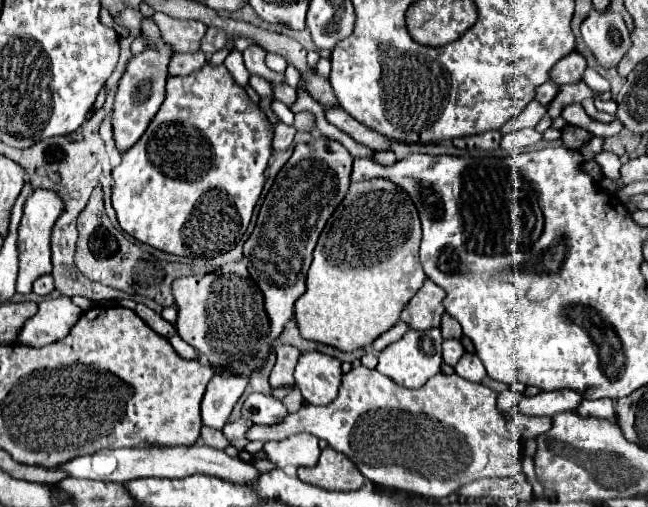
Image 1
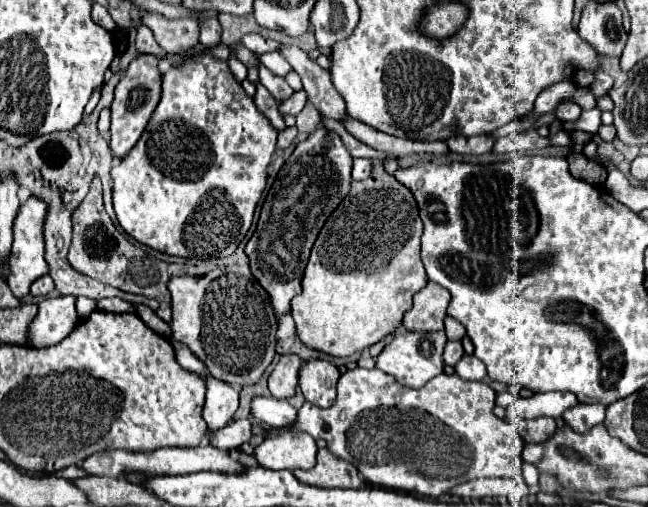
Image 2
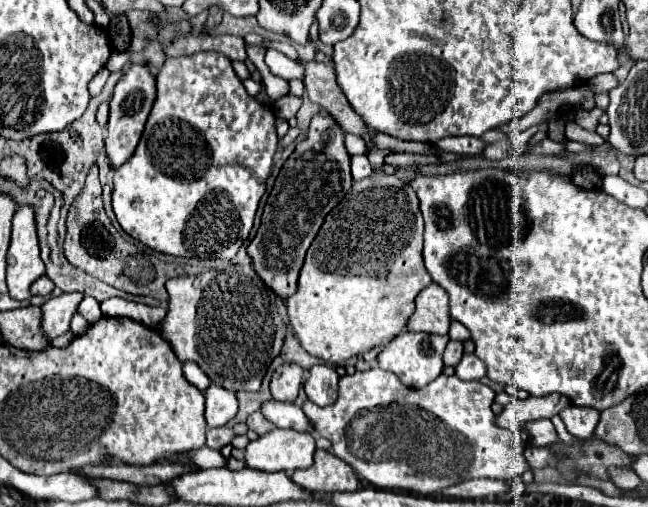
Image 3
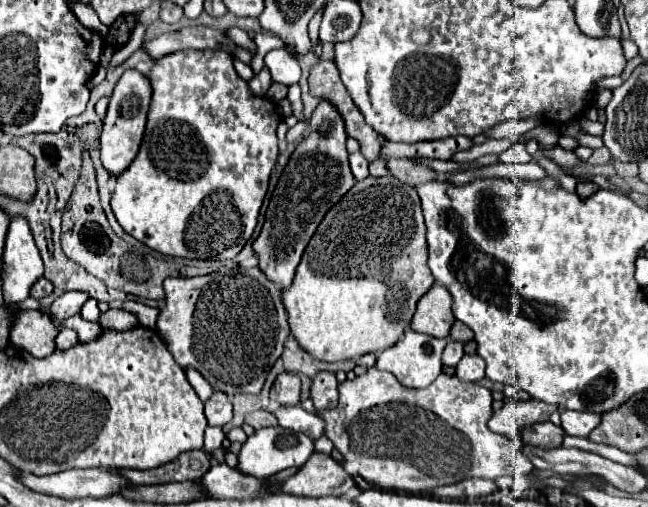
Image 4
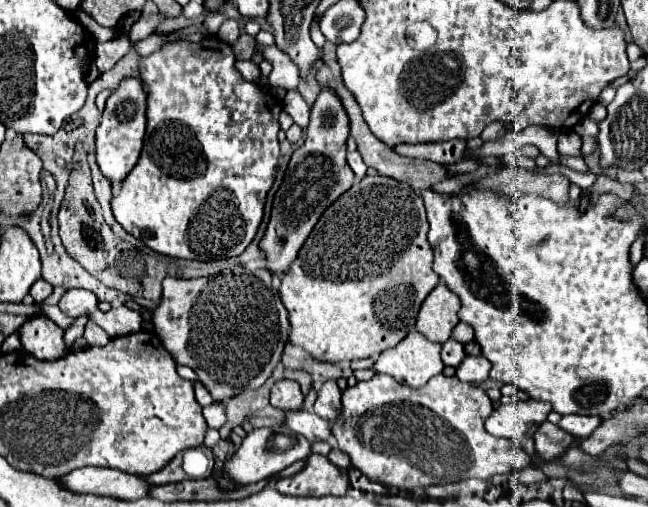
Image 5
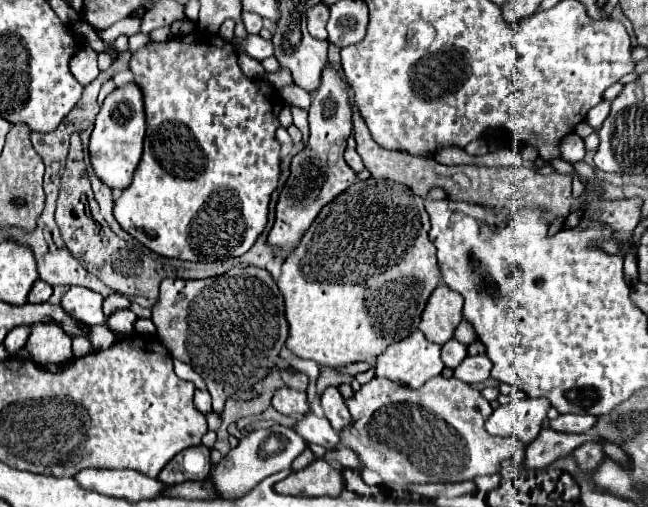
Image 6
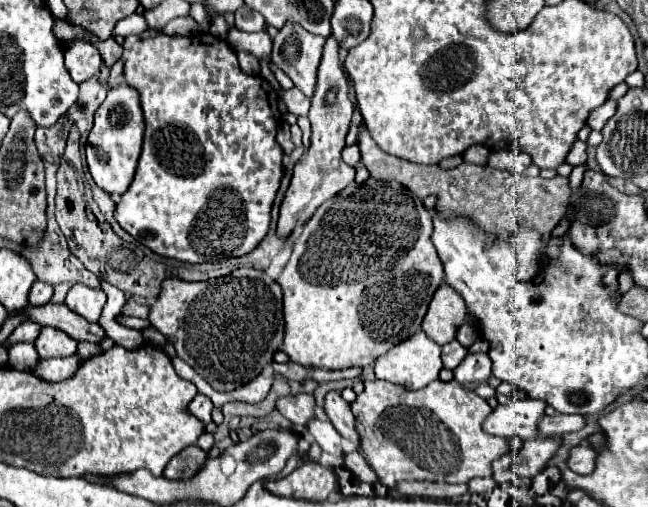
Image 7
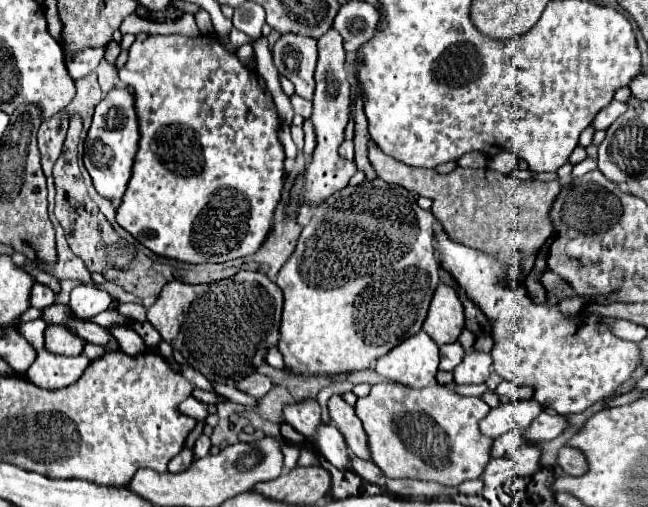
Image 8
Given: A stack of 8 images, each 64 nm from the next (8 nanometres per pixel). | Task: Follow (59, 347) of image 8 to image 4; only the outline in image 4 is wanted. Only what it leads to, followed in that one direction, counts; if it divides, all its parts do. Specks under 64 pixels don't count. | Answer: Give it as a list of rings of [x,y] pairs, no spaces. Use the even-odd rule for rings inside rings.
[[[18,310],[10,324],[10,344],[22,348],[36,358],[44,358],[56,348],[56,328],[42,310]]]

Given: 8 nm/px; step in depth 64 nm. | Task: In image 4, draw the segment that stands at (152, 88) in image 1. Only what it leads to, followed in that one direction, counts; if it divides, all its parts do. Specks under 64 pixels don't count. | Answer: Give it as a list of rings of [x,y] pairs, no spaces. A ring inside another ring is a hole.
[[[134,68],[126,70],[122,74],[122,78],[118,80],[116,88],[114,88],[112,102],[108,104],[108,114],[106,114],[102,136],[100,136],[102,164],[114,176],[118,176],[124,168],[128,168],[130,162],[134,160],[134,156],[138,154],[142,134],[144,134],[144,126],[146,126],[146,114],[148,114],[150,98],[152,98],[150,80],[142,72],[138,72]]]

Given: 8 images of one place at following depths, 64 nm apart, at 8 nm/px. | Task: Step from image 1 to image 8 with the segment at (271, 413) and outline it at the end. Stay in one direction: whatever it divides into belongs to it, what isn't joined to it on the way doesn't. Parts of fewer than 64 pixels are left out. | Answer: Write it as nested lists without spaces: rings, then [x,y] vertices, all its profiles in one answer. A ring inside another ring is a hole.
[[[322,422],[318,426],[318,430],[316,430],[316,446],[320,446],[320,452],[336,468],[348,468],[350,466],[350,454],[346,450],[344,436],[332,424]]]

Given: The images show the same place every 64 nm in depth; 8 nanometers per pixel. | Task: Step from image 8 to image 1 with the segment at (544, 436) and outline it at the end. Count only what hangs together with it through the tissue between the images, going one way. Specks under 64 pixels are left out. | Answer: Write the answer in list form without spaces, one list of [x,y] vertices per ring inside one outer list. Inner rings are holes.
[[[600,398],[600,400],[582,400],[576,412],[580,416],[598,416],[612,420],[614,418],[614,400],[612,398]]]

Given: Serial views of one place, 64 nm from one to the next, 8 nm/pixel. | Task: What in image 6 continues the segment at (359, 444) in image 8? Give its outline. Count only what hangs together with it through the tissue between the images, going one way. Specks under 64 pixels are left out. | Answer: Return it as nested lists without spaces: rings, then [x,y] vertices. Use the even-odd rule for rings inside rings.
[[[328,386],[328,388],[322,392],[322,396],[320,396],[320,406],[322,406],[322,410],[324,410],[324,416],[330,420],[332,428],[334,428],[336,432],[340,432],[342,426],[350,422],[348,408],[346,408],[344,398],[342,398],[342,394],[338,392],[338,388]]]

